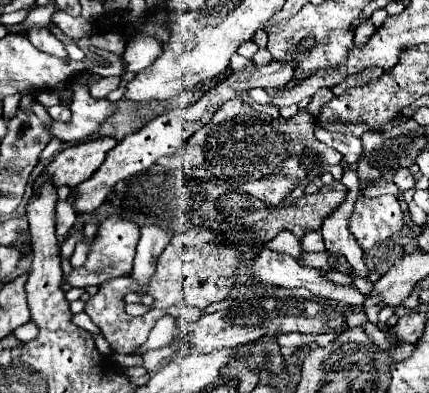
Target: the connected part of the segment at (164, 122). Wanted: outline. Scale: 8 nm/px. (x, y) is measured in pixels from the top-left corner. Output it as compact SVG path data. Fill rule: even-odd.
M271 61L269 65L253 65L253 67L245 67L237 73L231 73L225 81L221 81L219 85L215 85L209 93L205 93L195 105L185 107L185 109L175 109L169 113L163 113L155 119L151 119L149 123L145 123L137 133L127 135L123 141L117 143L117 147L113 151L107 153L107 159L103 161L103 165L93 173L91 179L83 181L77 187L77 201L75 201L75 211L77 213L93 213L107 197L107 193L111 191L111 187L127 177L133 177L137 173L145 173L149 167L153 167L157 163L159 157L165 155L175 155L179 149L183 149L183 145L187 145L187 141L191 139L193 133L197 133L203 125L207 125L207 121L211 121L211 117L215 115L215 109L219 109L225 101L235 99L239 93L245 93L249 89L265 89L265 87L283 87L285 83L289 83L293 79L293 69L295 69L295 61Z

